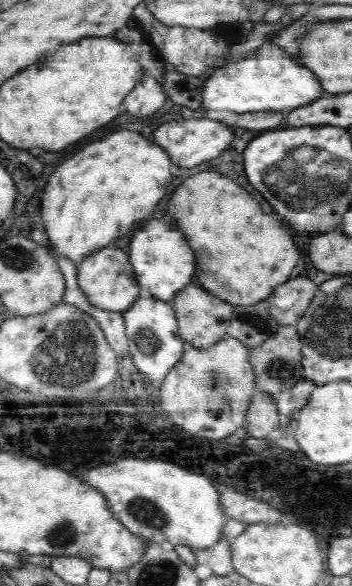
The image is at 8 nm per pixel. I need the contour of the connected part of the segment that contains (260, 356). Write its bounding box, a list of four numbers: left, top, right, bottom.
[250,324,304,400]

